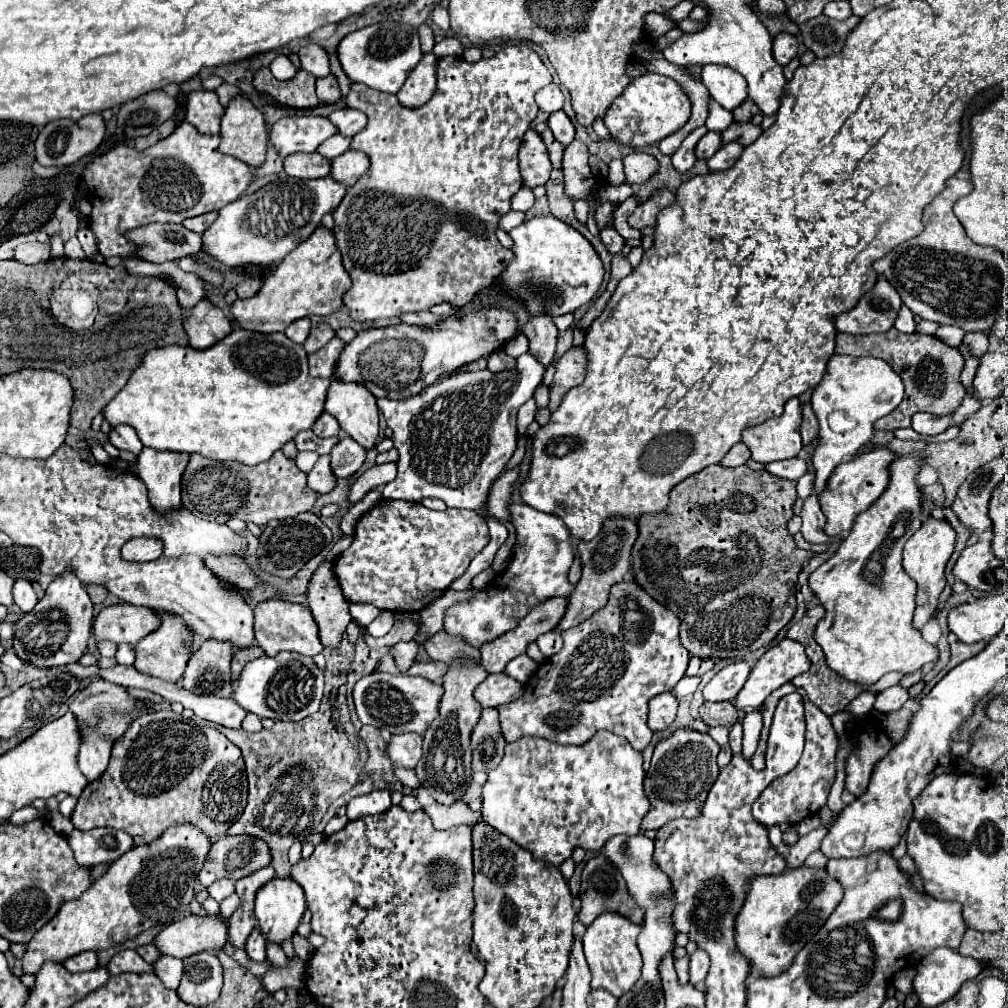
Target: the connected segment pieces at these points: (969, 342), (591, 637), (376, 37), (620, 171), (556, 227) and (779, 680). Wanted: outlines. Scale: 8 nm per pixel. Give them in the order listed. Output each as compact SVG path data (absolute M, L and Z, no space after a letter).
M966 333L962 343L968 347L970 355L974 355L974 357L980 357L988 351L988 337L982 333Z
M624 579L618 585L612 585L606 607L598 609L590 619L576 625L576 629L560 631L564 637L562 651L540 663L538 671L524 683L524 693L520 699L498 709L506 741L536 735L560 745L584 745L596 731L606 729L626 737L634 749L642 751L652 739L652 731L646 725L648 701L658 693L670 691L684 677L690 661L688 649L680 645L678 629L680 619L644 593L636 581Z
M384 21L358 29L354 33L348 33L338 45L338 59L348 79L384 93L398 93L406 77L412 73L422 57L424 53L420 49L416 27L398 21Z
M614 159L609 163L608 182L611 185L618 186L625 183L624 167L621 159Z
M548 215L548 217L532 217L530 221L524 221L522 225L510 229L508 235L514 241L514 245L512 245L514 257L512 257L508 269L504 269L504 273L496 281L492 281L490 287L500 287L508 297L522 301L522 305L528 309L530 317L532 315L574 313L580 305L588 303L596 295L596 291L602 283L602 275L604 275L602 261L600 261L598 253L594 251L594 247L576 229L572 229L564 221L556 219L554 215Z
M788 637L782 639L778 645L774 645L772 649L768 649L768 651L756 661L756 665L752 667L750 677L746 679L744 687L742 687L740 693L736 695L736 707L738 707L738 709L744 709L744 707L754 707L754 709L756 709L756 707L760 707L762 701L764 701L774 689L778 689L780 685L792 681L796 675L800 675L800 673L804 673L804 671L808 671L808 669L810 669L810 661L808 661L808 655L804 653L804 647L802 647L800 643L788 639Z

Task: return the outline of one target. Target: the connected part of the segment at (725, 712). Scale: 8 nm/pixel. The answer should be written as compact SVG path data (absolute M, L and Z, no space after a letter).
M706 701L702 707L700 707L700 717L710 725L710 727L716 727L716 725L724 725L724 727L732 727L738 719L738 713L736 713L736 707L730 703L730 701L718 701L718 703L710 703Z

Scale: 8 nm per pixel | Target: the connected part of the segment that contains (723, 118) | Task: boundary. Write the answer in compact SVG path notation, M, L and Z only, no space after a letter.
M710 99L710 117L706 121L706 127L710 131L718 131L722 133L724 129L728 129L734 123L734 117L730 111L726 111L722 105L718 105L714 99Z

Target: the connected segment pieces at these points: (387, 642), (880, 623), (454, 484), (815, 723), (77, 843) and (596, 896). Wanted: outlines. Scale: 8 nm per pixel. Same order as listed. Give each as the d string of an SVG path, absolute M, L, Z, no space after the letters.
M354 619L354 623L360 627L360 633L362 633L362 639L366 641L366 645L370 645L370 647L392 647L392 645L396 645L398 641L412 641L414 637L416 637L416 625L412 623L412 621L402 621L402 623L396 623L384 637L372 637L368 631L366 631L366 627L362 627L356 619Z
M914 451L900 455L892 461L888 489L874 501L870 509L856 517L848 537L840 543L838 551L810 575L810 587L826 609L824 619L820 619L816 625L816 643L824 649L828 667L848 681L872 685L888 671L902 671L904 675L908 675L924 665L932 665L938 659L938 649L930 647L922 639L920 631L912 627L916 583L902 569L902 547L908 537L916 529L920 529L924 517L922 489L916 483L922 459L924 453Z
M524 353L512 371L458 371L404 401L378 399L400 453L398 477L384 487L382 495L406 501L438 497L450 508L486 511L490 485L502 475L516 449L516 413L534 395L542 377L544 367Z
M802 693L802 699L806 709L806 749L802 753L802 759L798 761L796 769L774 779L752 805L752 815L756 817L758 823L766 827L780 825L784 821L794 825L794 823L800 823L806 815L814 815L820 807L826 805L830 787L834 783L836 751L838 751L836 731L832 727L830 717L824 715L816 705L812 705L804 693Z
M98 827L90 831L74 829L66 837L68 845L74 851L74 859L80 867L94 867L100 863L112 863L122 857L128 849L134 847L134 841L128 833Z
M596 855L592 857L582 871L582 887L580 887L580 911L578 911L578 919L580 923L584 923L586 927L604 911L616 911L622 913L624 917L628 917L632 923L642 923L644 919L644 911L636 905L636 901L632 899L632 895L626 889L626 881L622 879L620 871L608 861L608 857L604 855Z

